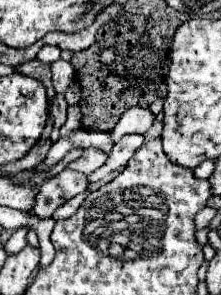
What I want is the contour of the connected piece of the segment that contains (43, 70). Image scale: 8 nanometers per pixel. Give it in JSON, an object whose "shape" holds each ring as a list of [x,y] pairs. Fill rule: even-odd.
{"shape":[[[30,60],[30,62],[24,62],[22,66],[18,66],[16,68],[16,72],[22,72],[22,74],[30,74],[32,78],[38,78],[44,86],[46,86],[46,90],[48,90],[48,100],[52,102],[52,98],[56,96],[56,92],[54,92],[54,86],[52,86],[52,80],[50,80],[50,64],[44,64],[44,62],[40,62],[40,60]]]}

